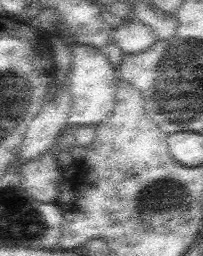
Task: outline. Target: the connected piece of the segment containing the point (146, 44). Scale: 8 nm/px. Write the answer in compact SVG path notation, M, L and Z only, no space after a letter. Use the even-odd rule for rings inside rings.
M131 16L127 22L113 30L111 42L115 41L125 54L142 54L158 41L158 35L150 26L144 25L136 16Z

